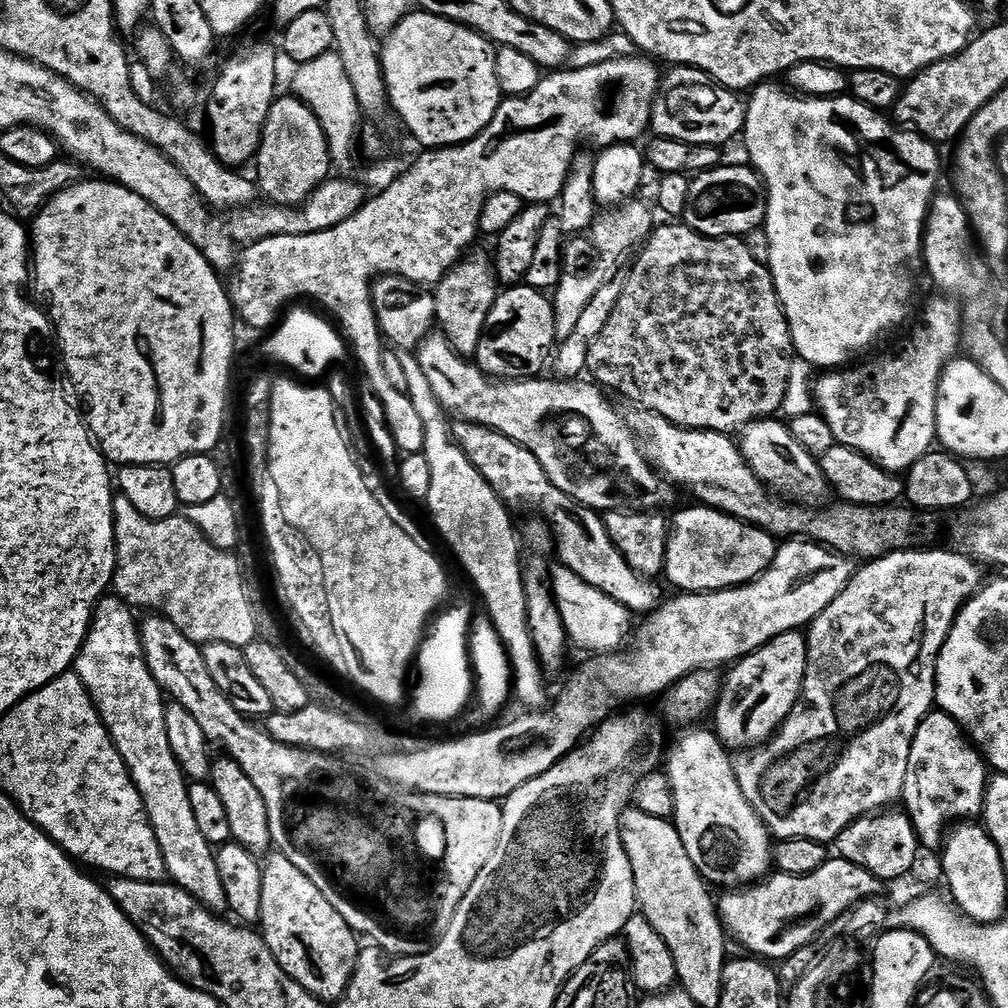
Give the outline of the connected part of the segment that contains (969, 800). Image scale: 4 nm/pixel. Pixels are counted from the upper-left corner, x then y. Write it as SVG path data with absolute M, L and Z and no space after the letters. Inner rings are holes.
M929 712L912 739L902 793L902 805L908 811L907 819L917 841L923 847L925 844L928 848L939 849L946 836L944 824L979 817L989 779L989 765L960 723L945 712Z

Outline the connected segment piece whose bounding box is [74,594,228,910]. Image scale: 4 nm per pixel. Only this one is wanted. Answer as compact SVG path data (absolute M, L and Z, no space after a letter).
M116 594L105 595L100 603L95 605L92 625L88 628L84 644L76 656L74 671L82 686L86 686L98 714L104 719L104 725L118 754L122 754L122 762L128 767L130 778L142 798L144 812L156 835L171 883L177 884L179 888L185 888L191 896L198 898L206 907L224 910L228 908L228 899L226 890L222 886L222 874L218 874L214 845L204 837L202 830L198 830L198 818L194 818L194 808L190 806L189 781L180 769L178 758L174 758L174 750L170 750L170 734L166 730L168 709L166 693L155 680L147 664L143 642L140 640L138 620L137 617L132 617L131 611L133 612L133 609Z

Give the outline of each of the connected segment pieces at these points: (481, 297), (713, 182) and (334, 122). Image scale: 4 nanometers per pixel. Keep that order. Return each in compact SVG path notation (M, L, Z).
M465 262L450 269L437 283L434 295L437 323L453 351L459 355L472 356L475 355L477 344L486 330L488 315L496 302L498 288L496 289L497 281L489 263Z
M728 162L691 177L683 215L687 227L713 238L743 238L750 230L763 225L764 215L768 212L768 189L765 188L760 173L747 163L744 164Z
M333 50L314 58L310 62L299 65L295 69L296 77L292 80L291 91L307 104L316 115L328 140L328 152L331 163L338 169L348 168L352 159L358 154L358 137L361 135L360 116L362 109L355 98L354 88L346 76L346 69L337 51Z

